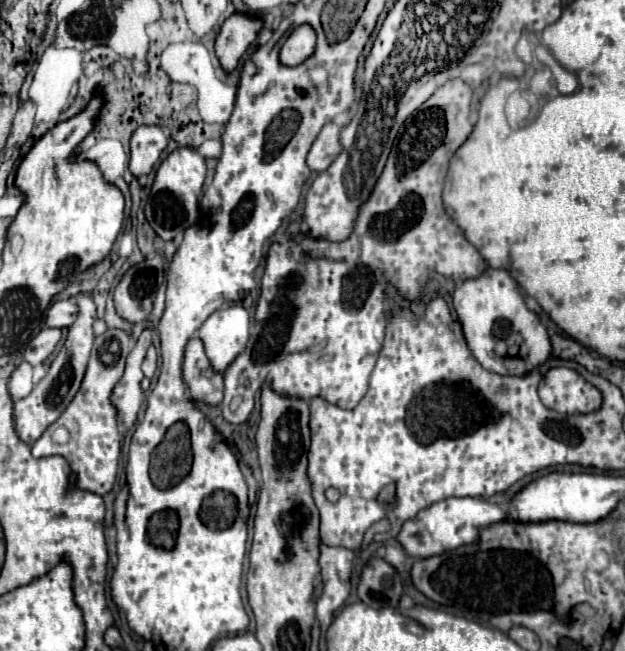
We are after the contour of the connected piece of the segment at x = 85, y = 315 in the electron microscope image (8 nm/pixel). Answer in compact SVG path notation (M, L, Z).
M78 294L76 302L80 306L80 314L76 318L76 322L68 328L68 338L62 346L62 350L58 352L58 356L54 358L48 374L34 386L34 390L30 392L30 396L14 402L14 422L16 422L16 432L18 436L26 442L26 444L34 444L42 432L58 420L58 416L64 412L64 408L72 402L74 394L80 388L80 382L84 378L86 372L86 364L88 364L88 356L92 350L92 342L94 342L94 332L92 332L92 322L96 320L96 306L92 302L90 296Z

